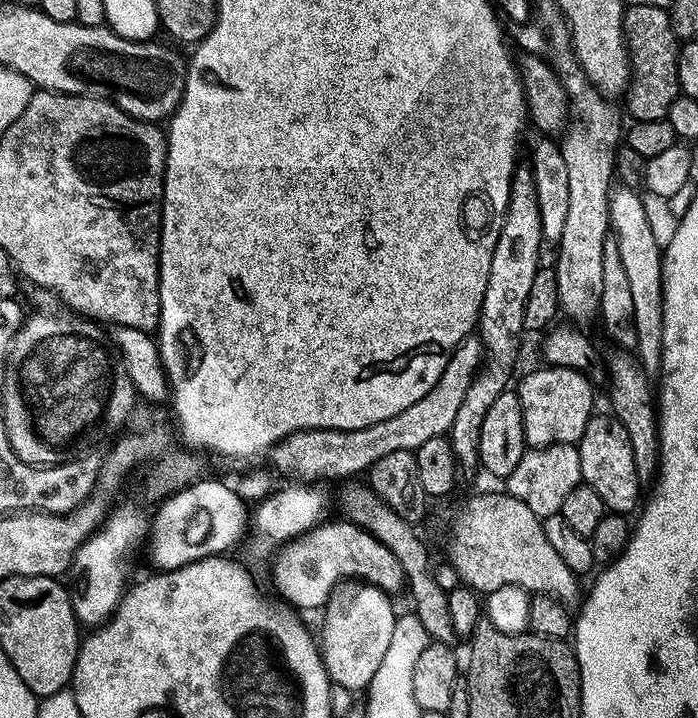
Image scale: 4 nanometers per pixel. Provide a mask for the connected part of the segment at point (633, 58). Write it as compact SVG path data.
M632 3L625 9L624 37L628 42L629 60L632 62L632 79L624 95L624 102L633 121L665 119L669 108L680 95L677 78L677 58L680 41L674 34L667 9Z

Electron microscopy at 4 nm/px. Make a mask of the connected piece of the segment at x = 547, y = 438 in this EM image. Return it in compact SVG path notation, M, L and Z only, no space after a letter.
M541 366L532 372L518 387L528 448L545 448L551 444L579 445L587 422L594 415L592 389L588 376L572 368Z

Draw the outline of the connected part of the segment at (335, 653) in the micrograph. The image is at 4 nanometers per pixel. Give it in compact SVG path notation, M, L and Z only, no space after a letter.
M341 581L333 588L322 610L322 634L318 636L324 666L333 684L353 692L367 689L389 647L398 617L390 600L380 588L363 582Z

